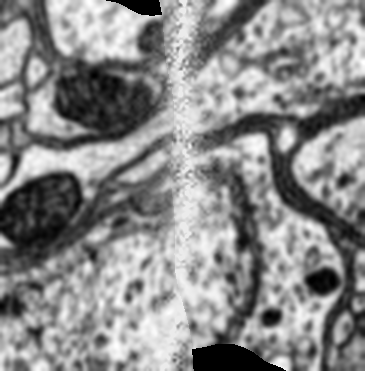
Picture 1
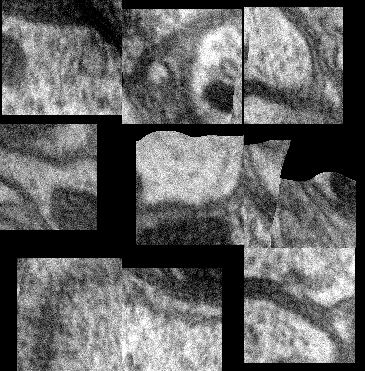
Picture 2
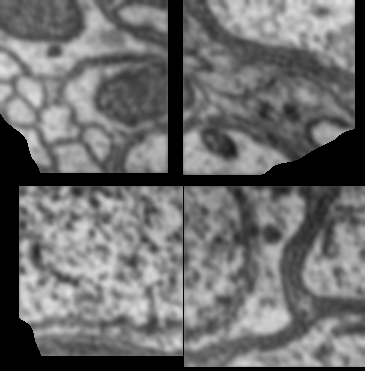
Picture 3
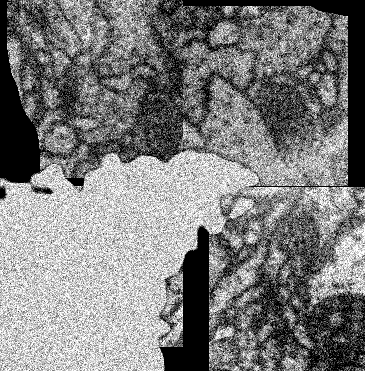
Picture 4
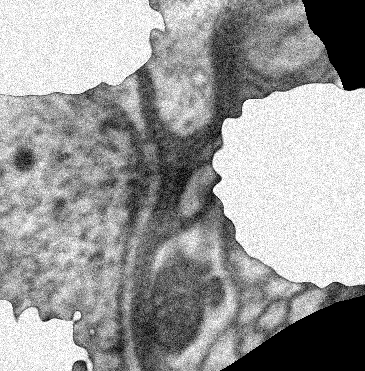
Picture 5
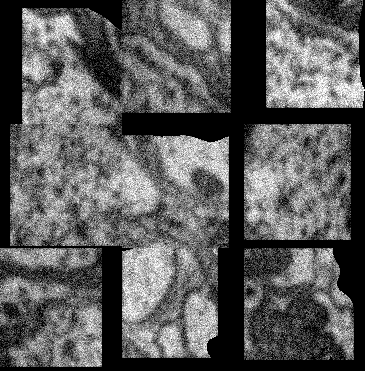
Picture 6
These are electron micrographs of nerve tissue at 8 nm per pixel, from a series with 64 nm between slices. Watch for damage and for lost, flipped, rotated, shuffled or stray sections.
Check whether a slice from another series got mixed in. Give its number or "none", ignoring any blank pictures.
4

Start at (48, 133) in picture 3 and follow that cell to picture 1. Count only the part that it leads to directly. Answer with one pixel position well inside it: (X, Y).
(3, 104)

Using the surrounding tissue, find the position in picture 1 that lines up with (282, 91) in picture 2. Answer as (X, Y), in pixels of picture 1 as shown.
(219, 127)

